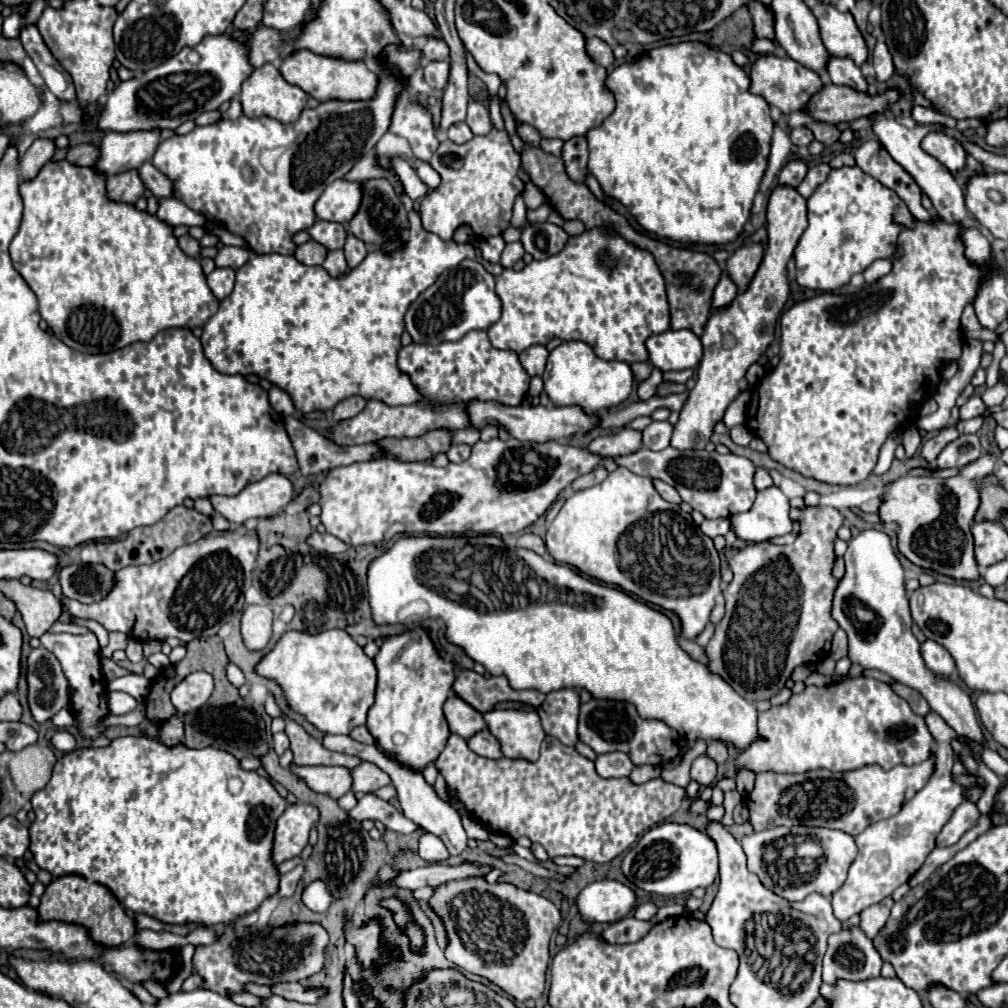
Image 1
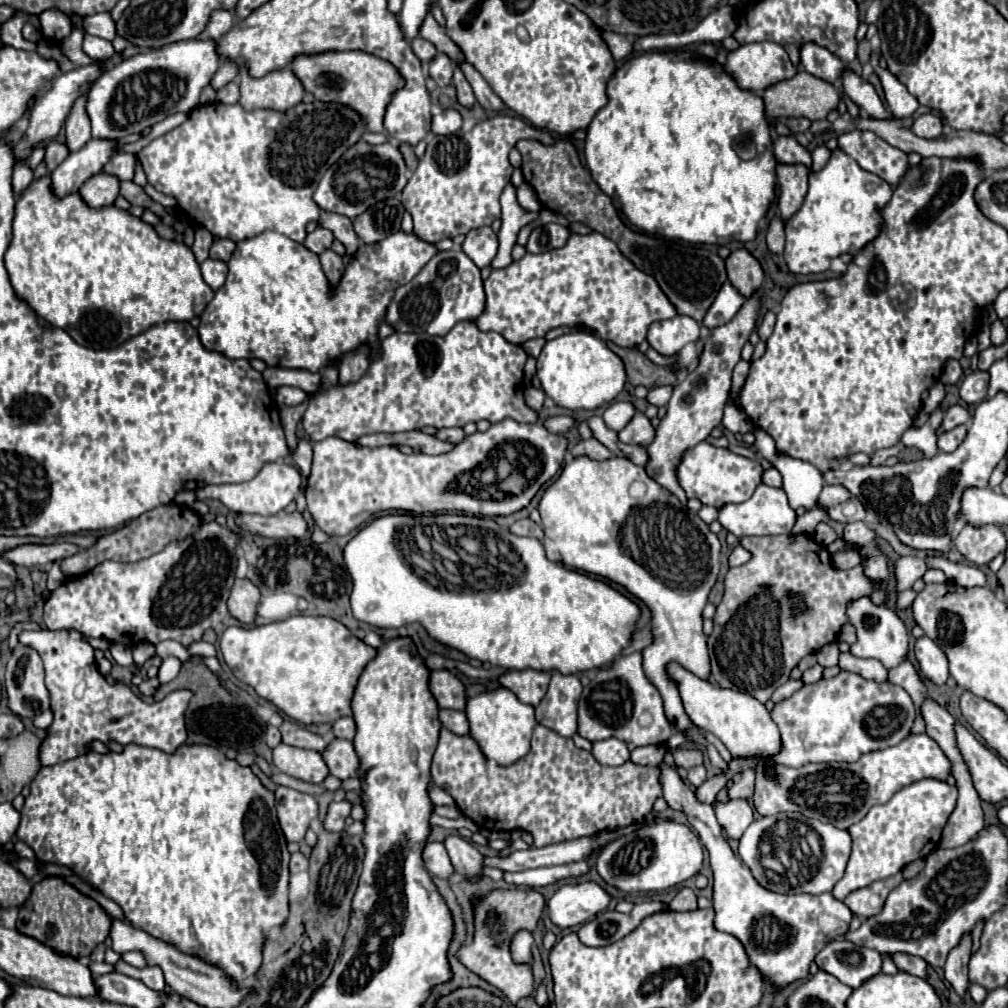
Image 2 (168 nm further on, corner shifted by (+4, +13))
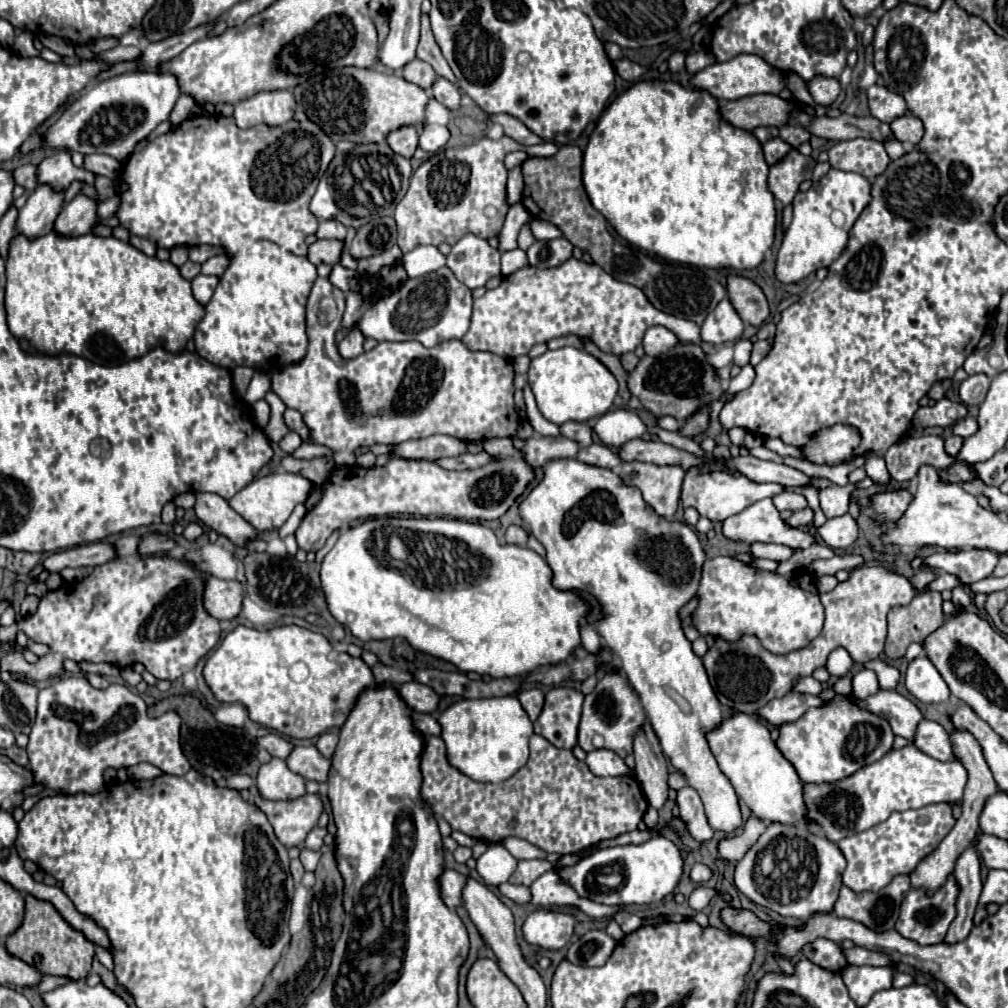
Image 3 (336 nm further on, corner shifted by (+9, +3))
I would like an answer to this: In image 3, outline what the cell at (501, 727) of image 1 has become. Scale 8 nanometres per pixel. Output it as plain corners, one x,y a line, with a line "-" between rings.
515,696
459,700
441,712
437,722
449,764
475,782
503,782
527,764
533,724

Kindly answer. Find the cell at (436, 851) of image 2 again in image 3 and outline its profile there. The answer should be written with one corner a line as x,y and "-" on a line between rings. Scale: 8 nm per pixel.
445,870
443,876
439,878
439,884
441,884
441,898
451,910
463,904
461,894
463,894
463,888
467,884
467,876
463,876
455,870

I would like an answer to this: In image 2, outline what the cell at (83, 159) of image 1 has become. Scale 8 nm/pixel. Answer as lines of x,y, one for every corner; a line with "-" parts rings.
50,140
46,146
46,156
44,156
48,170
54,170
56,166
60,166
60,162
64,162
68,158
68,154
70,154
70,150
66,144
62,144
58,140

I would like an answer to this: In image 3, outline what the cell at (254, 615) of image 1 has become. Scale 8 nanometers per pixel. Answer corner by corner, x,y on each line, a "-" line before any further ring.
215,576
205,578
203,604
207,614
217,620
233,620
241,612
241,584
237,580
221,580

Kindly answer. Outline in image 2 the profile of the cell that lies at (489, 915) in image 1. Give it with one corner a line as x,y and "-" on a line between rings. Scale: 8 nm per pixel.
496,888
480,898
472,898
472,908
474,908
474,940
470,944
464,944
456,952
456,956
468,970
476,972
492,986
500,988
510,998
510,1002
516,1004
520,998
532,994
534,974
530,964
518,964
512,960
510,944
516,932
536,930
536,924
546,908
546,898
534,888

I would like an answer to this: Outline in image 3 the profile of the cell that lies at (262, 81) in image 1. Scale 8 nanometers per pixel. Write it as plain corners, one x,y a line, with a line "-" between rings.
289,90
257,92
255,96
235,104
235,122
239,128
247,130
257,124
283,126
293,118
295,98

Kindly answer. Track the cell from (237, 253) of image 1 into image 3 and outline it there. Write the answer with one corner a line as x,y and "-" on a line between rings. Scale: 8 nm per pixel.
217,254
213,258
209,258
207,262
201,264
201,274
213,274
213,276
223,276
223,272
229,266
229,258
223,254

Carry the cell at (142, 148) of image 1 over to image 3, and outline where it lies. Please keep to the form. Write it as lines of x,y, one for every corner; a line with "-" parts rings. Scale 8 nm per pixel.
37,188
27,204
19,210
15,222
15,234
21,234
29,240
41,238
53,230
53,222
63,206
63,192
59,196
51,196
47,188

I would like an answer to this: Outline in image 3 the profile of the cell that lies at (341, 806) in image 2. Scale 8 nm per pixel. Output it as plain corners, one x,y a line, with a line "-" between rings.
315,826
311,832
309,832
309,836
305,838
305,848
309,848
309,850
319,850
321,846
323,846
323,838
325,838
325,834
327,834
327,830
325,828
319,828
319,826

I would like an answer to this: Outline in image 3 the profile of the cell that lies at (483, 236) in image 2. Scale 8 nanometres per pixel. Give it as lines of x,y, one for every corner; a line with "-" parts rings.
467,234
447,254
447,268
459,282
473,290
501,276
501,252
491,248
487,240

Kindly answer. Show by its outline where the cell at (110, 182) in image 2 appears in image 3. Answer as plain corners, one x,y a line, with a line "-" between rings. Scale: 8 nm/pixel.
75,196
57,216
53,228
59,236
83,236
93,230
97,222
97,204
93,198

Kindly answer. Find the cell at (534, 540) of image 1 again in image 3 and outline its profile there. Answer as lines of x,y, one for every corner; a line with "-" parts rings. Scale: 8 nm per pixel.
509,526
505,532
505,540
507,540
507,544
525,546
527,544
527,532
521,526

